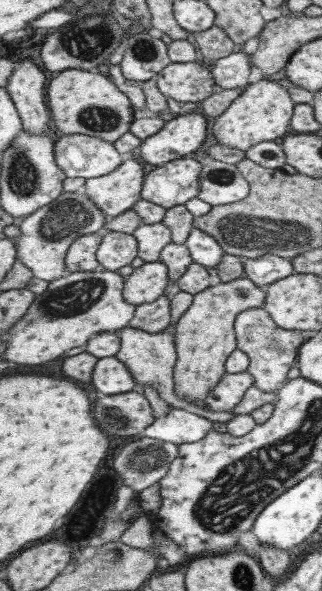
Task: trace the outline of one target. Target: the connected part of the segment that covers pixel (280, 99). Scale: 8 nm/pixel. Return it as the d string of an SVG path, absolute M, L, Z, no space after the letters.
M261 79L256 83L247 84L225 111L215 117L211 133L217 144L245 151L259 142L281 137L289 127L293 107L293 101L284 86L275 81Z

